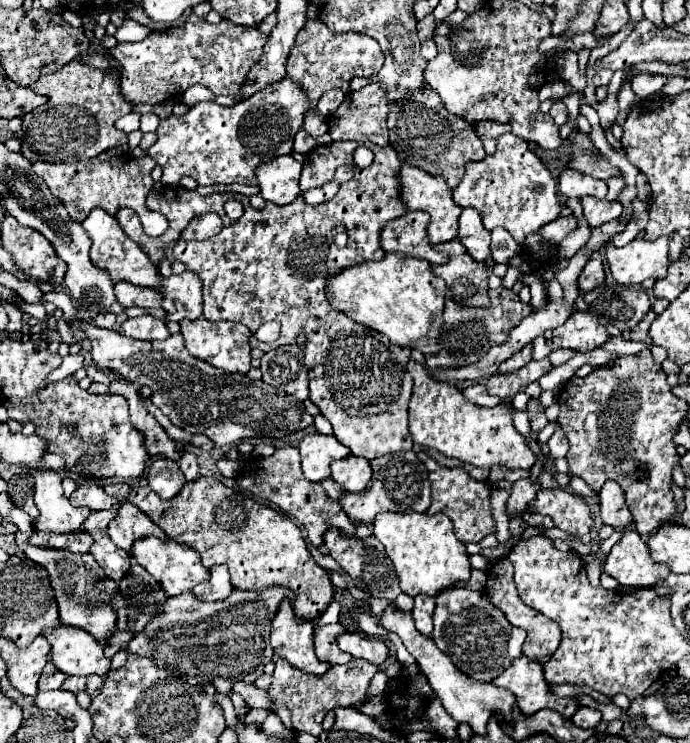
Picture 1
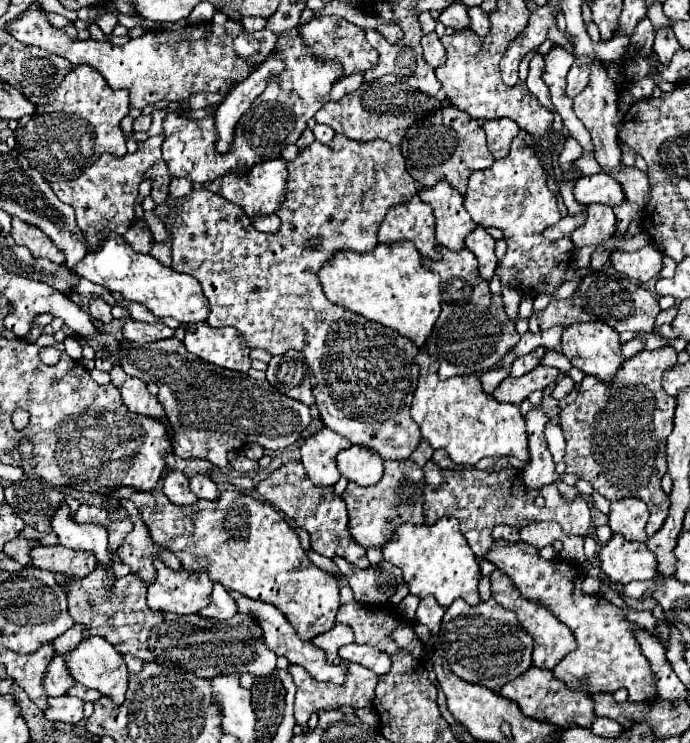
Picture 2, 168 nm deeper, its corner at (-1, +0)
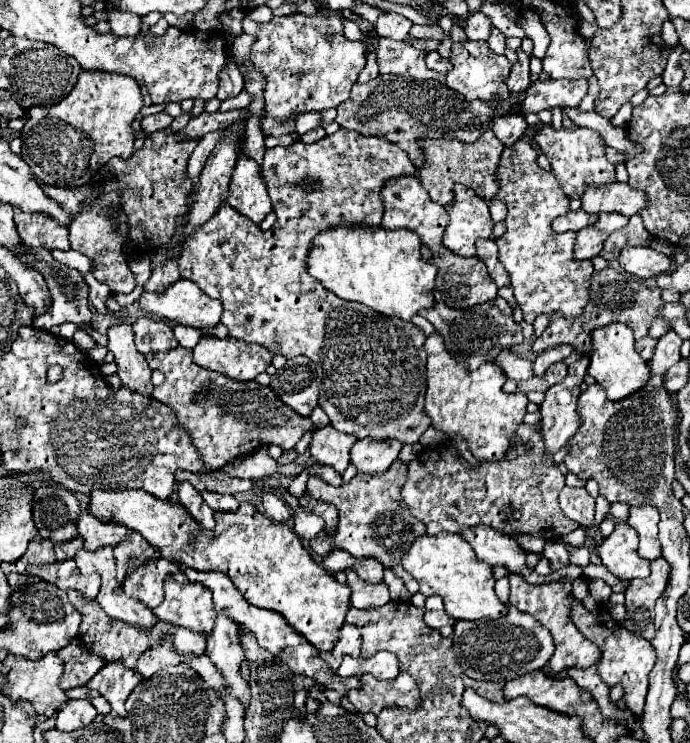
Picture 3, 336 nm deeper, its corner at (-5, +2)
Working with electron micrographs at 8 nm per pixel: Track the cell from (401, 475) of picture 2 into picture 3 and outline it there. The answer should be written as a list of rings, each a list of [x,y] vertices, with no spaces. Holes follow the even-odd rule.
[[[396,460],[386,472],[382,474],[362,474],[358,472],[350,482],[342,486],[330,486],[322,482],[318,476],[310,476],[306,482],[306,492],[310,498],[334,504],[338,508],[338,528],[334,538],[322,538],[322,530],[310,542],[314,554],[328,556],[334,548],[346,550],[354,558],[374,558],[384,568],[390,568],[396,576],[400,576],[410,594],[420,590],[418,582],[402,568],[402,556],[410,550],[412,542],[426,534],[426,526],[410,514],[406,504],[402,504],[402,480],[406,480],[408,464]]]

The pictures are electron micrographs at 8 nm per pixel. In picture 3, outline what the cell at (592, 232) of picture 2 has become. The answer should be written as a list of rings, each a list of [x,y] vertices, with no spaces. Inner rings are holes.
[[[618,212],[598,216],[596,224],[586,226],[586,228],[582,228],[582,232],[578,232],[578,240],[576,240],[576,248],[574,248],[574,260],[592,260],[594,256],[598,256],[604,240],[614,230],[620,230],[626,224],[628,224],[628,218],[618,214]]]

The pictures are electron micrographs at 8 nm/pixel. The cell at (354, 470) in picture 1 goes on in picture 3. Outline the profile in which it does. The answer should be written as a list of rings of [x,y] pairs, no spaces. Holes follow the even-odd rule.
[[[358,440],[352,446],[352,464],[366,474],[384,472],[400,454],[402,444],[398,440]]]

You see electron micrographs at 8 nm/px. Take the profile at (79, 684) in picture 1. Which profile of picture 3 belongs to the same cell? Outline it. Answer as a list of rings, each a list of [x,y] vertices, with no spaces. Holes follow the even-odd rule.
[[[78,686],[78,688],[68,690],[66,696],[68,696],[70,700],[92,700],[92,698],[96,698],[96,696],[100,696],[100,694],[94,692],[94,690],[90,690],[90,688],[86,688],[86,686]]]

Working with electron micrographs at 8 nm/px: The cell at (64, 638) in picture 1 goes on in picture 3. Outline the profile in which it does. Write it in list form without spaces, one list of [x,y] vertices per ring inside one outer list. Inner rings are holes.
[[[114,662],[114,664],[106,664],[86,686],[98,690],[112,706],[112,710],[118,716],[126,716],[126,700],[130,696],[130,692],[142,682],[144,678],[138,676],[138,672],[124,668],[122,664]]]

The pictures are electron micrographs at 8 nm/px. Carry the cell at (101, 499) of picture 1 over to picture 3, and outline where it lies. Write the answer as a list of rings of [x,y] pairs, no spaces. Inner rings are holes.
[[[84,512],[78,520],[78,532],[84,540],[86,550],[96,552],[98,548],[104,546],[116,546],[122,540],[126,540],[130,536],[128,528],[122,528],[120,524],[102,524],[100,520],[94,520],[88,512]]]

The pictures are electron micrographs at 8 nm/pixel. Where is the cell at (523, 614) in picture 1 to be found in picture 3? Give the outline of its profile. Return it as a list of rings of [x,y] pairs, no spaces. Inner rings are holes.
[[[510,574],[508,578],[510,578],[508,604],[518,608],[520,612],[534,616],[554,636],[556,652],[550,660],[550,668],[554,668],[554,672],[562,672],[566,668],[588,668],[588,666],[596,666],[600,662],[602,652],[596,648],[596,644],[592,644],[588,638],[582,636],[582,632],[574,626],[574,622],[570,618],[570,608],[572,608],[572,584],[570,582],[558,580],[558,582],[544,582],[540,586],[532,586],[518,574]]]

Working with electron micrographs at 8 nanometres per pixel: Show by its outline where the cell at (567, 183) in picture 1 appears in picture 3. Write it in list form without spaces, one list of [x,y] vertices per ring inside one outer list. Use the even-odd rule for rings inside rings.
[[[614,182],[610,188],[590,188],[586,196],[582,196],[582,208],[588,214],[602,212],[620,212],[624,216],[638,214],[648,204],[648,196],[630,188],[628,184]]]

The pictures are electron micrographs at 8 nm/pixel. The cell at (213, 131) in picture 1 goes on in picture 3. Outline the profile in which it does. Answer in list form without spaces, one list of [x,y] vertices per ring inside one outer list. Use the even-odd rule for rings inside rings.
[[[320,10],[314,16],[304,16],[300,12],[290,16],[274,16],[266,24],[256,24],[248,16],[242,22],[244,32],[254,36],[254,44],[250,46],[250,60],[256,70],[260,70],[266,78],[264,98],[266,98],[266,118],[262,120],[264,136],[282,136],[294,134],[294,122],[290,122],[292,114],[298,112],[314,112],[336,108],[344,100],[350,98],[350,90],[356,84],[362,68],[366,66],[366,46],[362,42],[350,42],[344,36],[344,22],[338,14],[322,14]]]

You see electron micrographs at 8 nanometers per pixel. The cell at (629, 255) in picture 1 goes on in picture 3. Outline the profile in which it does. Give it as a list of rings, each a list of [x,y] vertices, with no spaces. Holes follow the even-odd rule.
[[[624,248],[618,256],[618,262],[628,274],[638,278],[654,278],[670,272],[672,268],[672,260],[654,248]]]

